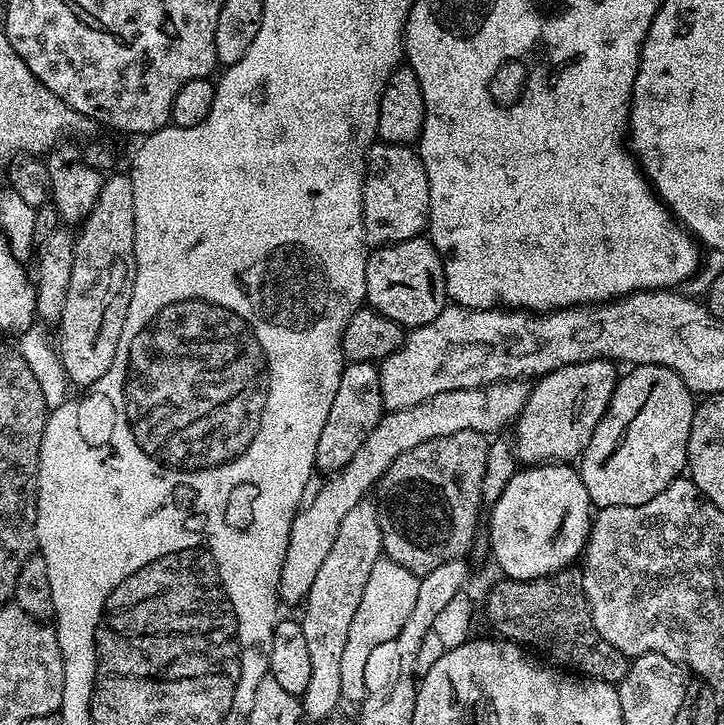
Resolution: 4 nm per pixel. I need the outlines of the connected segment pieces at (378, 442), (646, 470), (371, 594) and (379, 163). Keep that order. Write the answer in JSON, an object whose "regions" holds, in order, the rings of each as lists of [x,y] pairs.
{"regions":[[[[505,380],[499,384],[490,384],[487,388],[438,394],[422,404],[398,412],[385,411],[362,446],[358,446],[354,458],[350,458],[350,462],[346,462],[346,466],[331,478],[325,479],[328,481],[321,486],[320,493],[312,501],[309,499],[297,512],[290,526],[290,538],[280,567],[279,599],[283,603],[285,600],[288,604],[299,605],[307,597],[322,561],[326,554],[330,554],[330,546],[334,546],[334,538],[338,538],[338,526],[342,518],[346,518],[346,514],[373,491],[394,460],[414,450],[414,446],[422,446],[422,442],[446,438],[459,432],[489,434],[506,427],[508,420],[510,424],[519,417],[526,399],[525,389],[520,387],[521,381]]],[[[637,364],[629,367],[627,371],[628,373],[625,376],[623,373],[617,379],[616,389],[610,398],[608,409],[604,411],[604,417],[598,422],[590,442],[584,447],[583,453],[578,460],[578,471],[582,482],[586,486],[586,494],[590,494],[592,503],[597,509],[609,508],[610,506],[642,506],[642,502],[650,502],[650,498],[662,494],[662,490],[666,490],[666,486],[670,486],[670,482],[677,479],[685,471],[688,462],[688,438],[697,405],[693,392],[682,382],[682,378],[678,378],[678,374],[674,374],[674,370],[670,370],[666,366]]],[[[387,558],[380,559],[374,566],[374,570],[370,570],[370,578],[362,590],[362,598],[358,602],[358,610],[350,622],[348,641],[342,650],[340,690],[345,697],[352,696],[355,692],[358,692],[357,685],[361,683],[364,674],[364,660],[370,658],[370,650],[374,650],[374,646],[382,646],[388,640],[393,640],[394,637],[404,632],[406,622],[410,618],[410,610],[414,610],[414,602],[418,598],[419,585],[419,579],[412,572],[407,572],[405,568],[398,566]]],[[[373,143],[364,165],[364,243],[373,249],[421,235],[428,223],[428,179],[419,155],[402,144]]]]}

